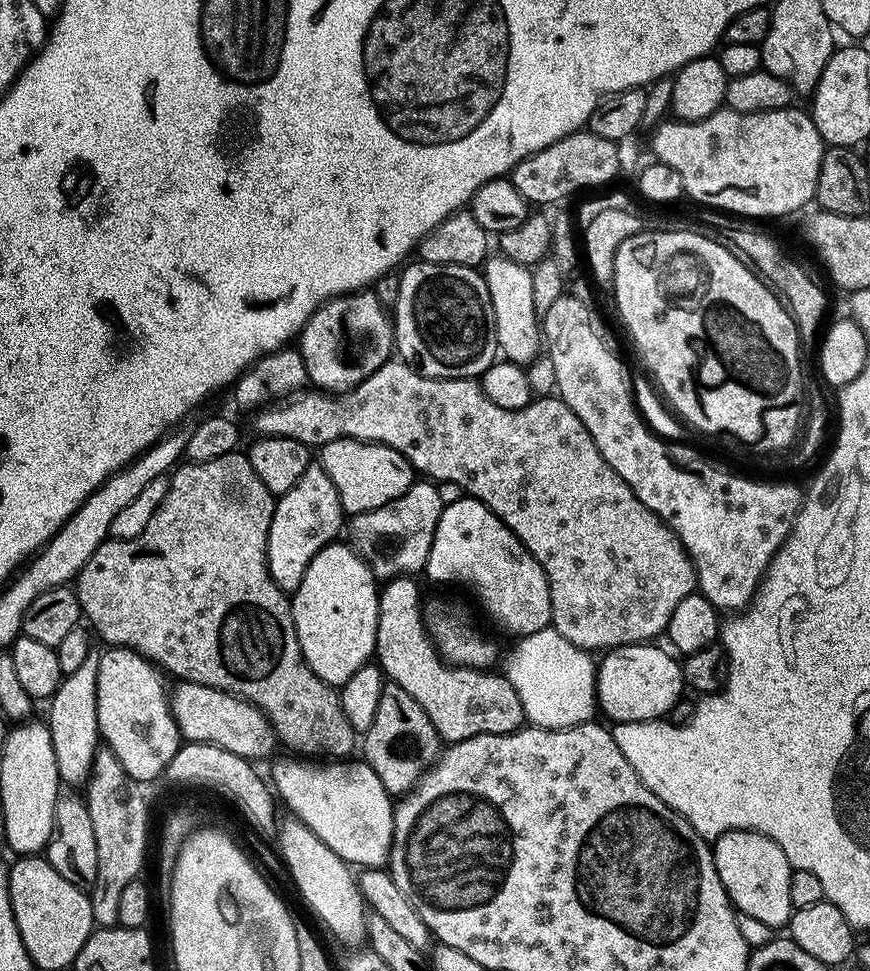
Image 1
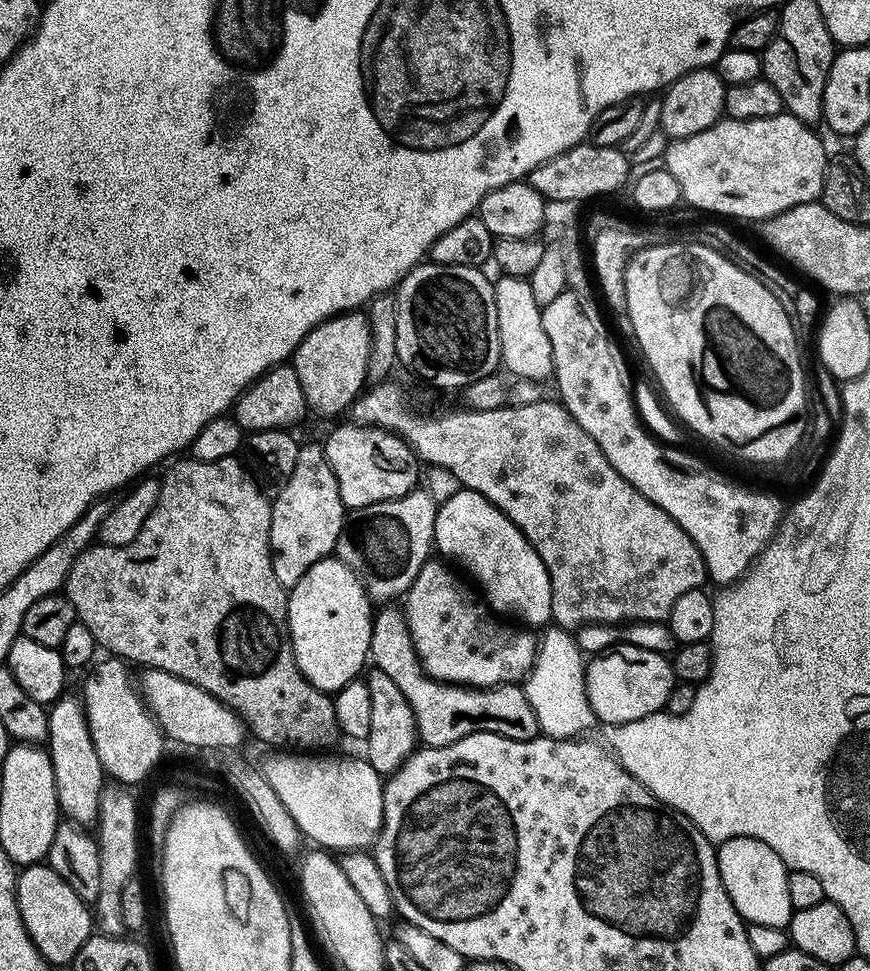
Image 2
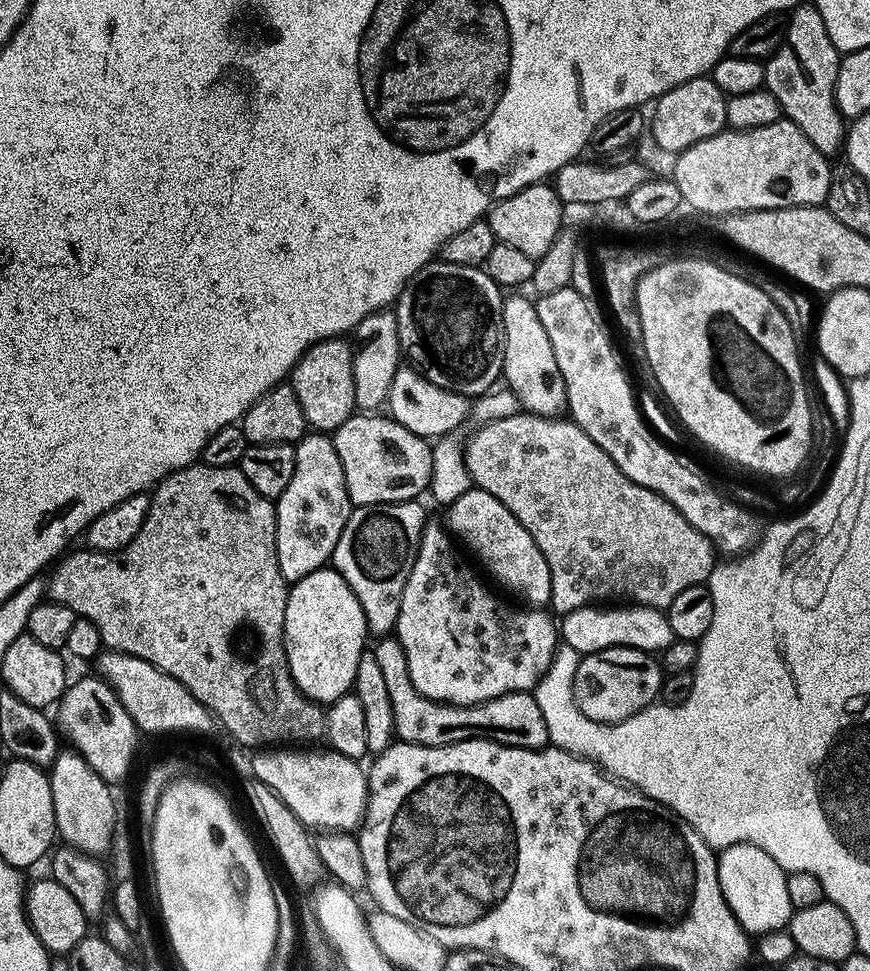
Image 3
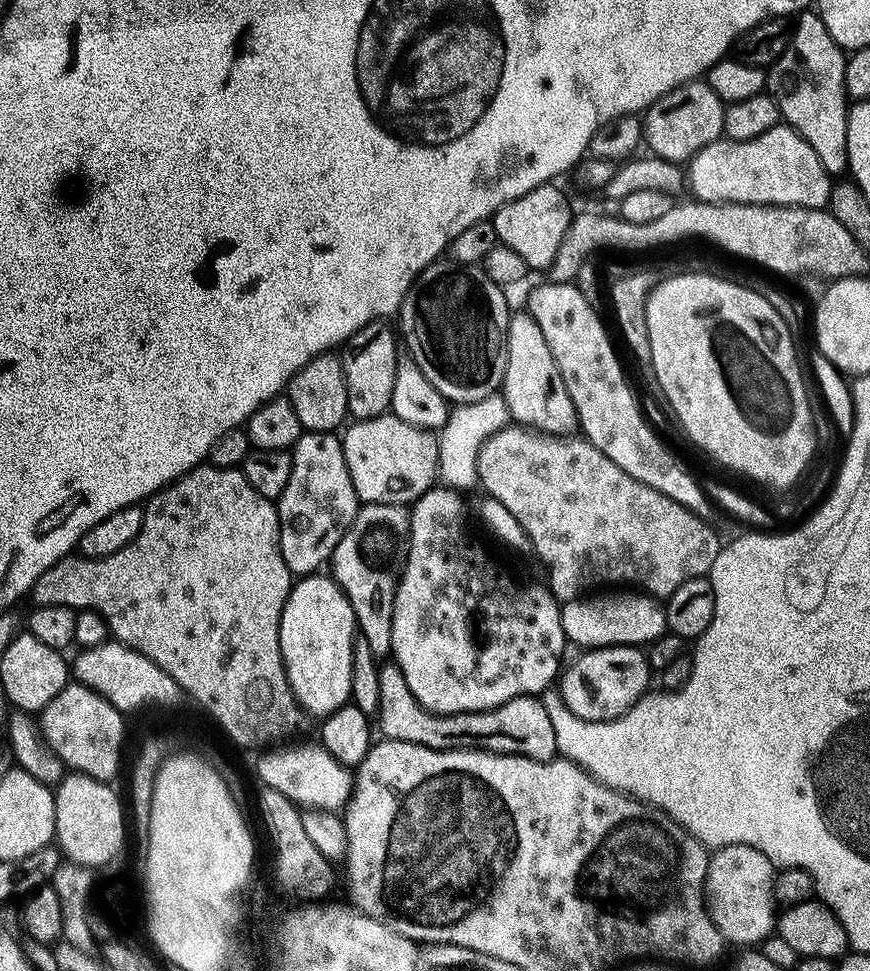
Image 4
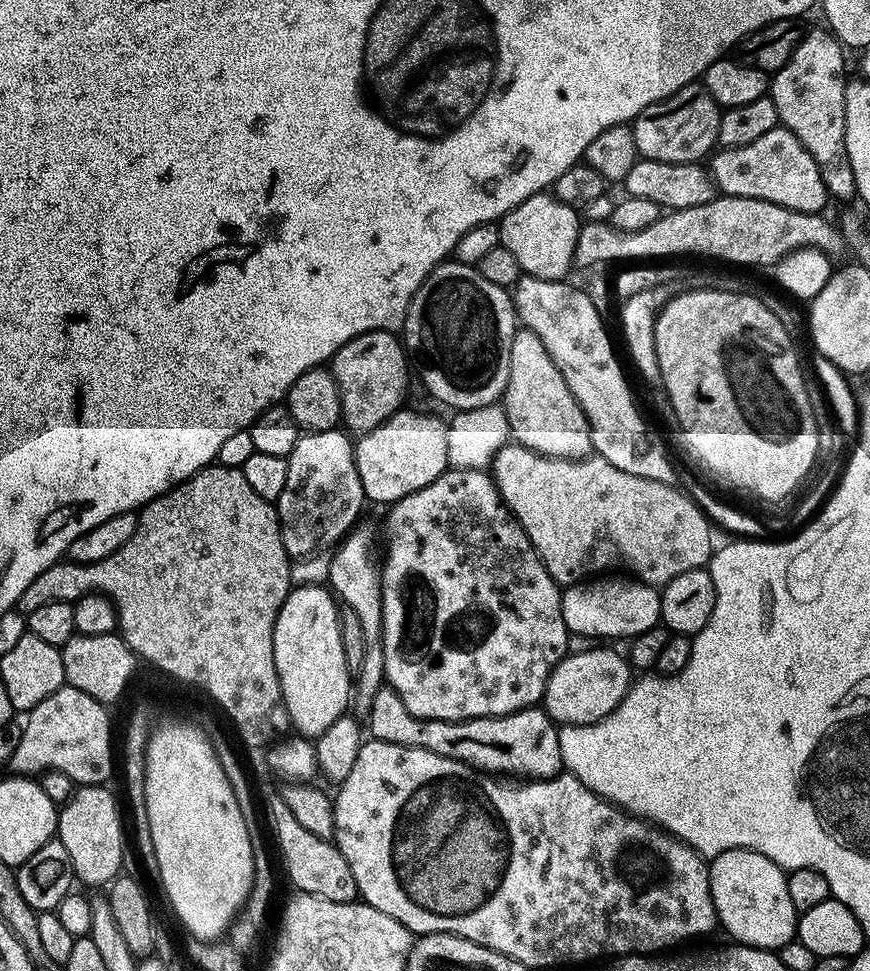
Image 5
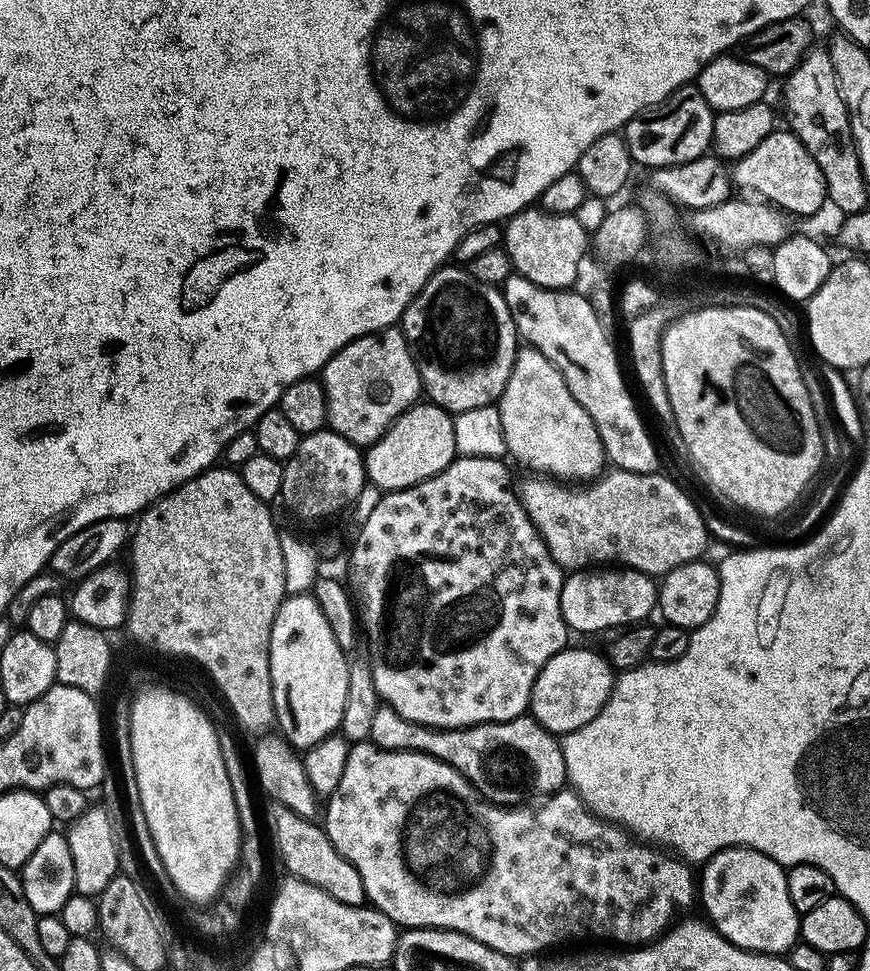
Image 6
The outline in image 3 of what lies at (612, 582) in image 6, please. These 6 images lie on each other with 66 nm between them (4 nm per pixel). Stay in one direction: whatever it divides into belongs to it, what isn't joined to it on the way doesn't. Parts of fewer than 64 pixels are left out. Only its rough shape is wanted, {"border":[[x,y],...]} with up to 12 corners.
{"border":[[641,604],[563,613],[558,632],[581,654],[674,639],[667,615]]}

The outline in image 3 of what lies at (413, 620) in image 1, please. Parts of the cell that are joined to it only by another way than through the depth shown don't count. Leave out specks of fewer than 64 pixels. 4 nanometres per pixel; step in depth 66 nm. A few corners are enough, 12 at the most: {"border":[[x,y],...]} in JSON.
{"border":[[394,638],[374,651],[394,736],[437,748],[483,738],[548,744],[532,692],[439,704],[414,690]]}

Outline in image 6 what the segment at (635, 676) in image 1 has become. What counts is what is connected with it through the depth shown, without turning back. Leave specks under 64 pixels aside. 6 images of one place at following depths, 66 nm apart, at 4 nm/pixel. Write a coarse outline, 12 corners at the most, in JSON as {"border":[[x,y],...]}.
{"border":[[569,646],[542,666],[530,714],[553,734],[586,726],[617,673]]}

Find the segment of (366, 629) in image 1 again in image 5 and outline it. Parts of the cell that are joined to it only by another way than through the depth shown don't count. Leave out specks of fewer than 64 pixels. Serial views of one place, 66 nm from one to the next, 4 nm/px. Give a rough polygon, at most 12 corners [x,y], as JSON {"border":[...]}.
{"border":[[293,587],[274,626],[291,727],[320,736],[354,692],[338,600]]}

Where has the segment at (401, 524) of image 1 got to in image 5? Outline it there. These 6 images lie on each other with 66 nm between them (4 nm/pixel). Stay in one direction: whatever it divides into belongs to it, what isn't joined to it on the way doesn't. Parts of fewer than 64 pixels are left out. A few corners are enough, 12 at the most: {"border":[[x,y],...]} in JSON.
{"border":[[357,523],[331,553],[331,591],[358,614],[366,655],[354,712],[386,684],[376,532]]}

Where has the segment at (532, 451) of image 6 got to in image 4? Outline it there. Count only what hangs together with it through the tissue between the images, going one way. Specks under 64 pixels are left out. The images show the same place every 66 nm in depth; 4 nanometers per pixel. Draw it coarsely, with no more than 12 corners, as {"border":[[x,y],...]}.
{"border":[[526,310],[508,318],[509,417],[549,436],[577,431],[566,382]]}

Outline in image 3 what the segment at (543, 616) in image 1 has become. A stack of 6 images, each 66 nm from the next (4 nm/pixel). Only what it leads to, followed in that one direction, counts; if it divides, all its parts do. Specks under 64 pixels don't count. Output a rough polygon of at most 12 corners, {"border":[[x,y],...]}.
{"border":[[486,490],[447,505],[446,527],[528,606],[552,599],[526,526]]}

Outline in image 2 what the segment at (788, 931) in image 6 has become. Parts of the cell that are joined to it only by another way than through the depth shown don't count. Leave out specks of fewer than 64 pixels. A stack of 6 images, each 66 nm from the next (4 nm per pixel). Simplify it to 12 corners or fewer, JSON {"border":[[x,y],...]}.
{"border":[[766,842],[716,848],[722,886],[748,924],[784,928],[789,869]]}

